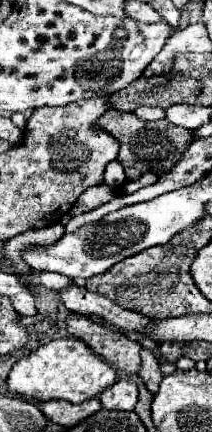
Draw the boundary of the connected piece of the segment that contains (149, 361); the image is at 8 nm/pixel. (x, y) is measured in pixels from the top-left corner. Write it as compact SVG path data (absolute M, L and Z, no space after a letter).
M143 348L141 360L143 360L143 368L139 370L139 376L141 376L141 380L145 382L147 390L149 390L151 394L157 394L159 384L161 384L161 380L163 380L163 372L161 372L161 368L159 368L157 356L155 356L153 352L149 352L149 350Z

